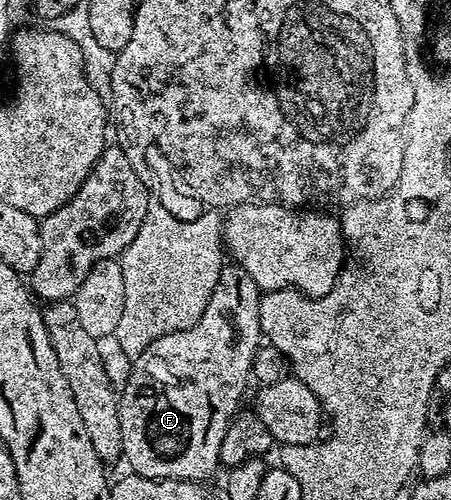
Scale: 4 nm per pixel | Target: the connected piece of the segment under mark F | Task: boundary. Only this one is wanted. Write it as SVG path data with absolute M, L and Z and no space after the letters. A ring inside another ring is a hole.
M235 262L219 269L216 285L208 299L206 310L194 326L174 334L162 334L142 354L131 361L132 373L118 396L121 418L123 459L133 473L151 480L209 479L215 468L221 467L219 450L226 436L232 416L241 407L244 387L250 383L252 363L257 348L262 344L260 330L260 298L262 289Z

